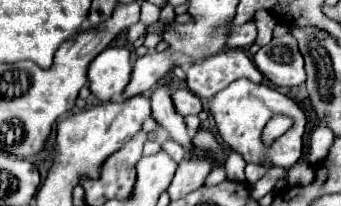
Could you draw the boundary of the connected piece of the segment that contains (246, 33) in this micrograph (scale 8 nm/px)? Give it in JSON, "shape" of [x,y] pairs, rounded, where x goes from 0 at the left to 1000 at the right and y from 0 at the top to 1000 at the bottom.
{"shape":[[[724,102],[718,121],[707,121],[695,141],[677,141],[666,228],[724,228],[748,199],[748,180],[754,180],[754,131],[748,131],[742,102]]]}

